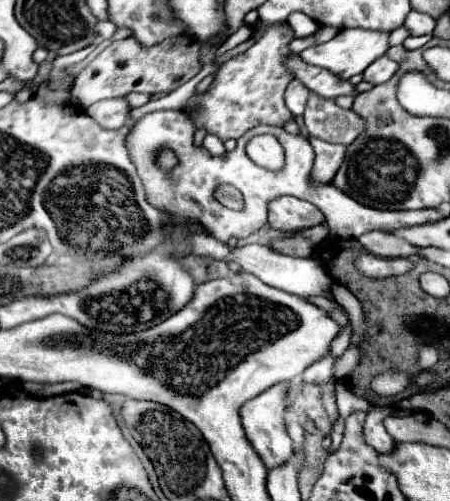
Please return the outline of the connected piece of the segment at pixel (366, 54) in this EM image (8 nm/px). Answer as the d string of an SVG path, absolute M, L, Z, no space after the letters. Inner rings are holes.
M340 30L332 40L320 44L320 46L310 46L300 52L300 58L308 64L320 66L330 70L332 74L340 76L342 80L352 78L354 74L362 74L368 64L372 64L376 58L386 54L388 50L388 34L372 32L372 30Z

